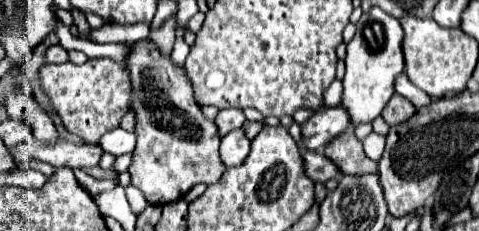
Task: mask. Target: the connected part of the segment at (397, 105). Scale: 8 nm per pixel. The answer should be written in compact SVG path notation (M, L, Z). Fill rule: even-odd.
M394 93L392 101L388 101L388 105L384 107L382 117L390 127L394 127L394 125L408 121L414 113L416 113L416 107L410 101L406 101L404 97L400 97L398 93Z

